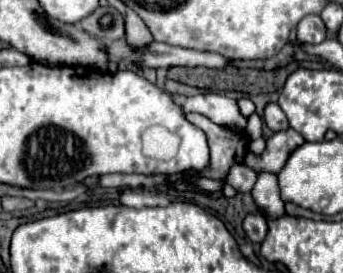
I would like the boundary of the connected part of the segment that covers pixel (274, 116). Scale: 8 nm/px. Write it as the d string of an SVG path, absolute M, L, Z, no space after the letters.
M267 103L263 121L267 123L267 127L269 127L271 131L281 131L281 129L287 129L287 127L289 127L287 117L285 117L285 113L281 111L281 107L279 107L277 103Z

